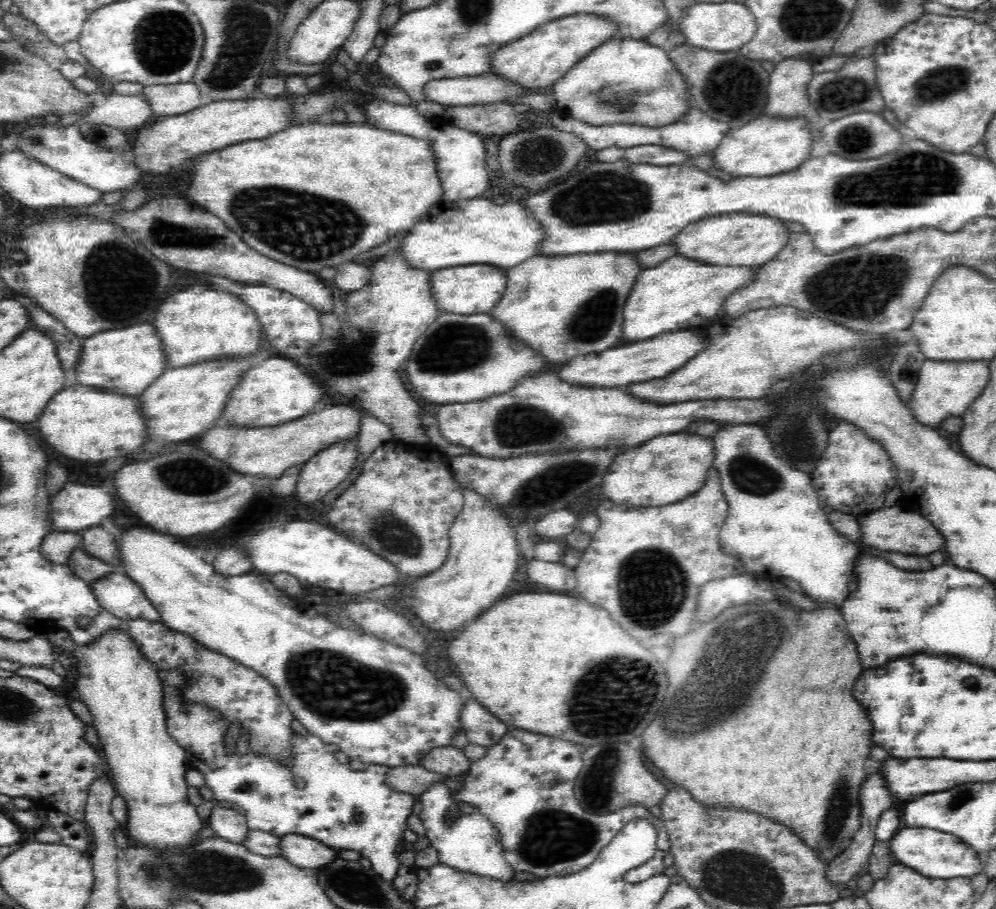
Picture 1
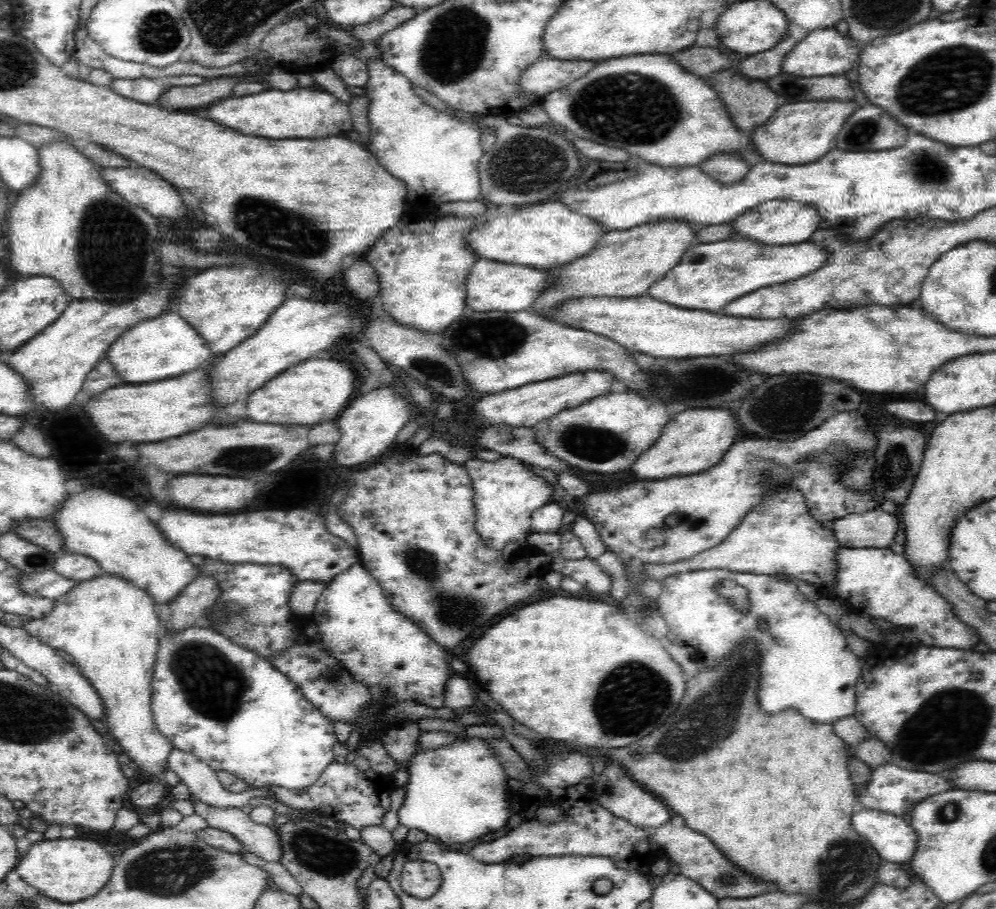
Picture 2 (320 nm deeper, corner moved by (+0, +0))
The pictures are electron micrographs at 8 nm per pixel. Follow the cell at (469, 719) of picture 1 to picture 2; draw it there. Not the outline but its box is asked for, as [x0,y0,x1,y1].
[444,674,477,712]

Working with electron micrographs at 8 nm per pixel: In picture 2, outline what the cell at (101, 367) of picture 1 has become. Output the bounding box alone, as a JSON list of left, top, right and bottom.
[108,314,211,384]

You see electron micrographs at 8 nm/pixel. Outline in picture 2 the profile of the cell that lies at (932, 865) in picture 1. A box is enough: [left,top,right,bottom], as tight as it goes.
[850,807,916,862]

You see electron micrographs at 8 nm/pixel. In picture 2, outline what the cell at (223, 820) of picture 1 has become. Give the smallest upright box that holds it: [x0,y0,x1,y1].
[166,748,260,808]

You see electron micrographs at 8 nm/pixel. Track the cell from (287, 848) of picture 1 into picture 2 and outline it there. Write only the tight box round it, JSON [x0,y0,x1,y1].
[186,794,280,862]

